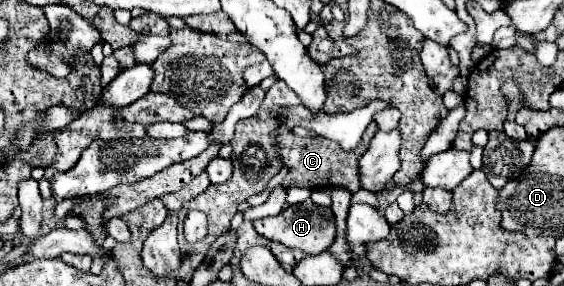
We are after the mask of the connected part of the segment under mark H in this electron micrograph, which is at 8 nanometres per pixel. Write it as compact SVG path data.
M311 200L289 206L287 210L283 210L277 216L267 216L267 218L255 220L253 224L255 224L255 230L261 236L265 236L267 240L281 242L287 248L303 250L305 254L325 252L331 246L331 242L335 240L335 216L331 214L331 210L327 206L319 206L319 204L311 202Z

